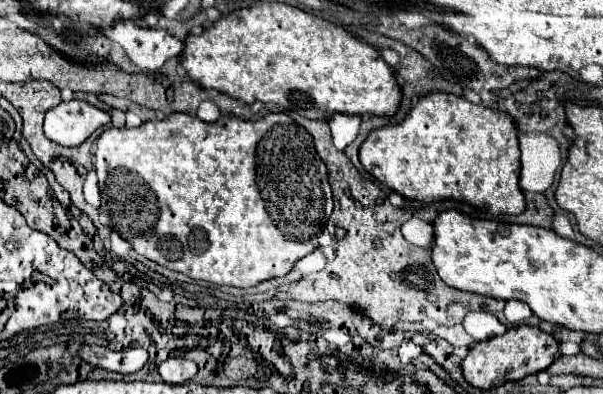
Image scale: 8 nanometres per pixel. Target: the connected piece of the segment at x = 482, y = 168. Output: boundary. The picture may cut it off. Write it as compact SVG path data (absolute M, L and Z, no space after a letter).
M436 90L420 96L416 106L412 106L412 110L406 114L404 122L374 128L360 146L360 162L376 180L380 180L404 198L414 198L420 202L454 198L488 210L494 216L520 214L524 210L524 196L518 186L518 144L518 128L510 116L486 106L470 104L462 96Z

